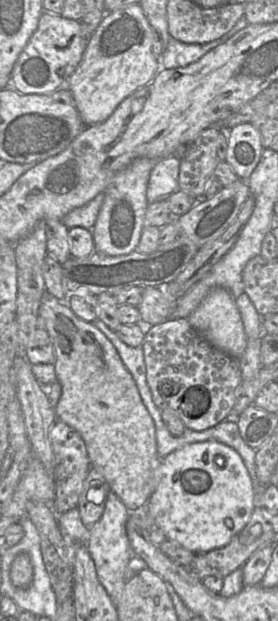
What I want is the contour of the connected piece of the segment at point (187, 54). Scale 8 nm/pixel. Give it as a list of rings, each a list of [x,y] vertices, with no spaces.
[[[245,17],[240,18],[237,23],[221,38],[206,44],[187,44],[174,39],[171,35],[167,46],[160,56],[160,64],[164,69],[173,69],[187,66],[199,60],[206,53],[225,43],[234,34],[248,25]]]

